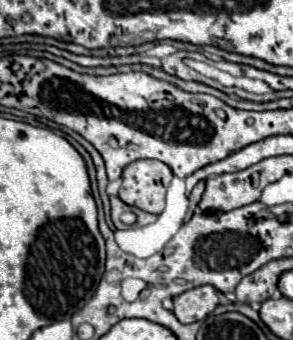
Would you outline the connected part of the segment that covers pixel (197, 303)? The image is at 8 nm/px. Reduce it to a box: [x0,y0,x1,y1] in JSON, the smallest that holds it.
[172,285,218,323]

